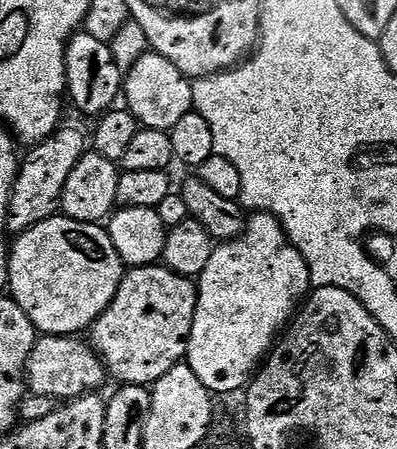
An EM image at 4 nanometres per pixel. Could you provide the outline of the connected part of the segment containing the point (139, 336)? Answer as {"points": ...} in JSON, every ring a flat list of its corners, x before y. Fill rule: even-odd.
{"points":[[162,265,132,267,113,301,89,328,89,342,112,380,138,387,154,385,187,358,187,342,197,313,198,286]]}

